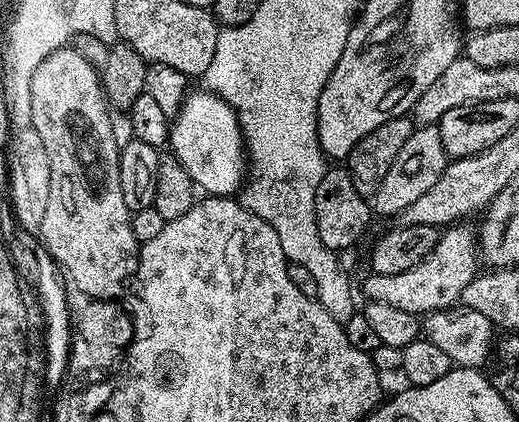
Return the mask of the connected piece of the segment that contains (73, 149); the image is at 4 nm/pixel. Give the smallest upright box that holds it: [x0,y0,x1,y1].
[31,44,141,284]

